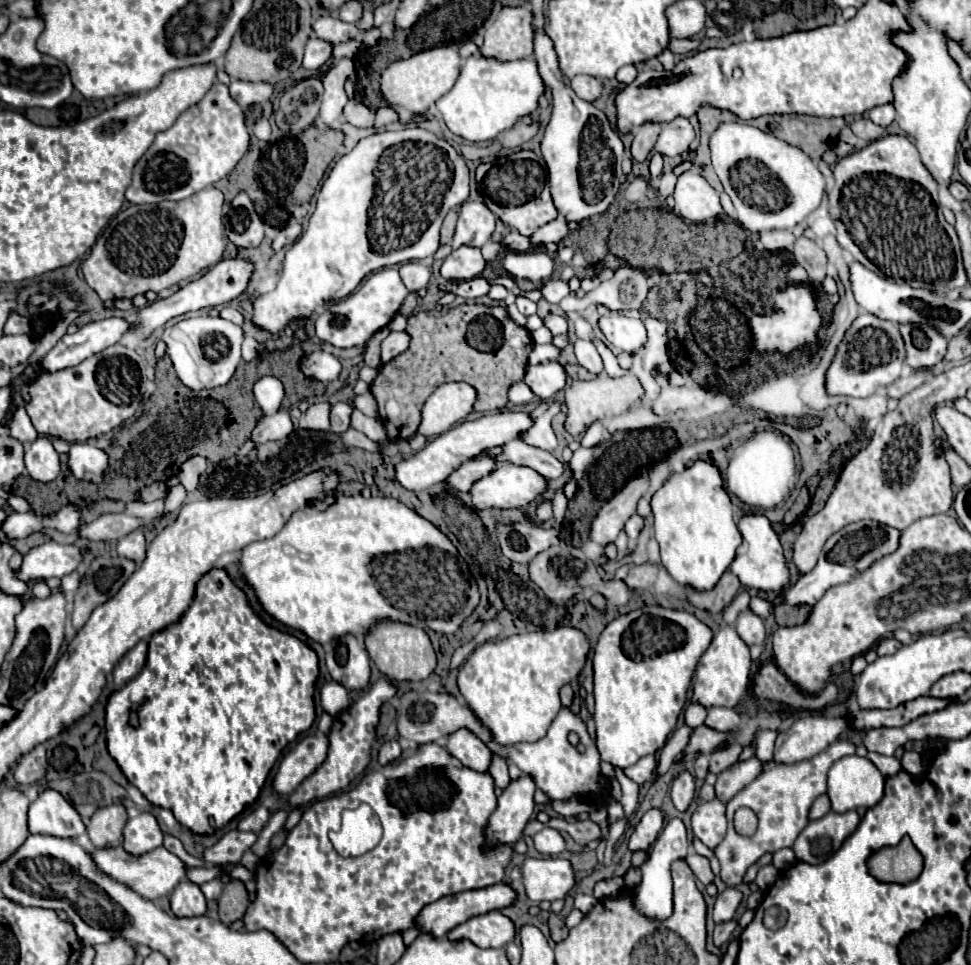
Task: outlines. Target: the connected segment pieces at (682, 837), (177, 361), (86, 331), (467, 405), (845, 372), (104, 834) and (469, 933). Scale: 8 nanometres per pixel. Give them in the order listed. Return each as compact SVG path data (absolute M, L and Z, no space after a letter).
M672 818L664 830L660 832L658 840L654 842L654 848L650 850L650 858L646 860L646 864L642 864L642 882L630 892L632 894L632 902L634 908L648 920L656 920L656 922L664 922L674 908L672 902L672 876L670 876L670 866L674 860L678 858L686 858L688 854L688 838L686 838L686 828L682 824L680 818Z
M194 316L180 320L174 326L164 328L162 332L162 342L166 344L166 354L170 356L178 378L188 386L188 388L216 388L224 386L240 358L240 344L244 340L244 332L240 326L220 318L220 316Z
M106 318L100 322L90 322L74 334L66 334L60 342L42 358L42 370L56 372L98 354L100 350L118 344L132 324L124 318Z
M448 382L438 386L422 408L418 434L424 434L426 438L444 434L472 412L474 402L476 390L466 382Z
M864 312L854 320L850 330L846 332L836 352L836 358L828 368L828 374L826 374L828 394L830 396L846 394L846 396L858 396L858 398L872 396L878 388L892 384L900 376L904 358L906 358L906 348L898 326L888 320L876 318L874 314Z
M112 804L98 808L88 824L88 836L96 848L114 848L122 844L122 830L128 822L126 808L122 804Z
M498 910L482 914L482 916L474 916L468 922L456 926L448 934L448 938L452 940L468 938L480 948L502 948L508 942L512 942L514 936L516 936L514 922Z

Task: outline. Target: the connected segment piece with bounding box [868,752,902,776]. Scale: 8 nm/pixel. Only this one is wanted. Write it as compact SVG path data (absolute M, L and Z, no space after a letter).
M872 752L872 754L868 754L868 758L876 764L876 768L884 774L884 776L892 776L892 774L896 774L902 766L900 766L900 760L896 760L894 756L880 756L880 754L876 754L876 752Z

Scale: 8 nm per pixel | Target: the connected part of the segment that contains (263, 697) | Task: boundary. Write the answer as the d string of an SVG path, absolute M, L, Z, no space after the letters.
M214 568L208 574L204 574L198 582L196 596L192 606L182 614L182 618L168 628L156 632L150 638L148 644L148 660L142 672L130 680L126 686L116 690L106 706L106 740L110 756L118 762L126 778L156 806L172 810L176 820L190 828L196 834L212 834L214 830L226 826L234 816L238 816L244 808L254 804L258 798L268 772L272 770L274 762L282 754L282 750L296 740L298 734L306 732L316 719L314 692L316 678L318 678L318 656L316 652L302 642L300 638L280 632L272 626L268 626L248 604L246 594L232 582L228 572L224 568Z

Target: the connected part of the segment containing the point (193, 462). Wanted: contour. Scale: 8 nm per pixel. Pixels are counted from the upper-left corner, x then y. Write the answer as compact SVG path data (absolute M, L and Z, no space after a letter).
M192 456L188 458L182 468L180 468L180 484L190 492L190 490L196 490L198 486L198 478L200 474L206 470L206 458L204 456Z

